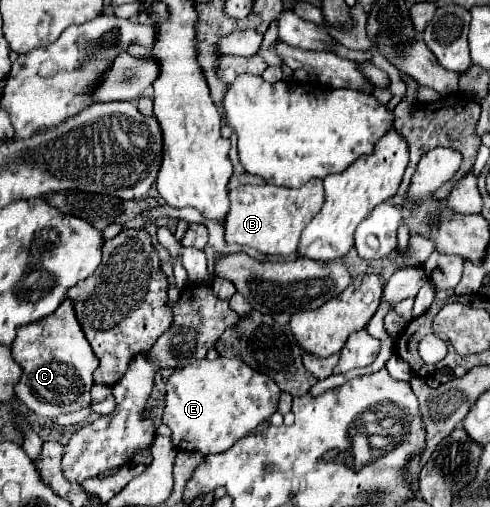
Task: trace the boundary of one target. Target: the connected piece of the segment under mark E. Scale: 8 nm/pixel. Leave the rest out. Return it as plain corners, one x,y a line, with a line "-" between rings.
215,358
215,360
195,360
183,368
175,368
173,374
167,380
167,394
165,394
165,412
163,422
171,428
171,440
175,448
179,450
197,450
203,456
219,454
229,450
239,438
247,436
259,422
265,418
271,418
271,414
277,410
279,400
279,388
277,384
265,376
255,372
251,366
247,366
239,358

